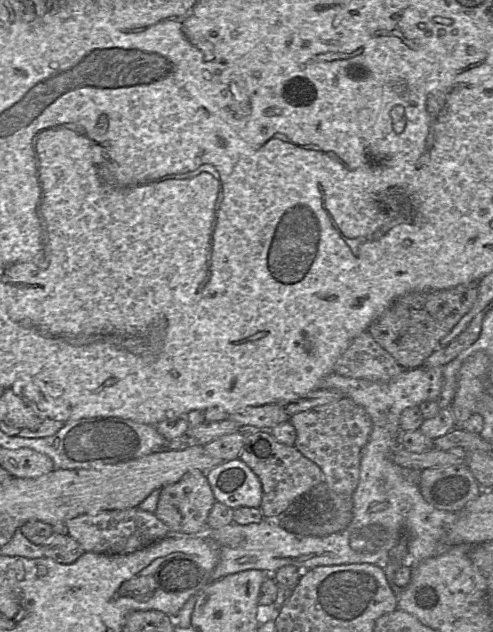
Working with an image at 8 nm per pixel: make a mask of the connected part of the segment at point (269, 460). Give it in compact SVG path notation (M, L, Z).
M269 432L245 434L239 459L258 476L261 482L262 501L259 508L263 519L277 518L313 487L324 482L324 474L317 464L306 458L295 446L277 442Z

